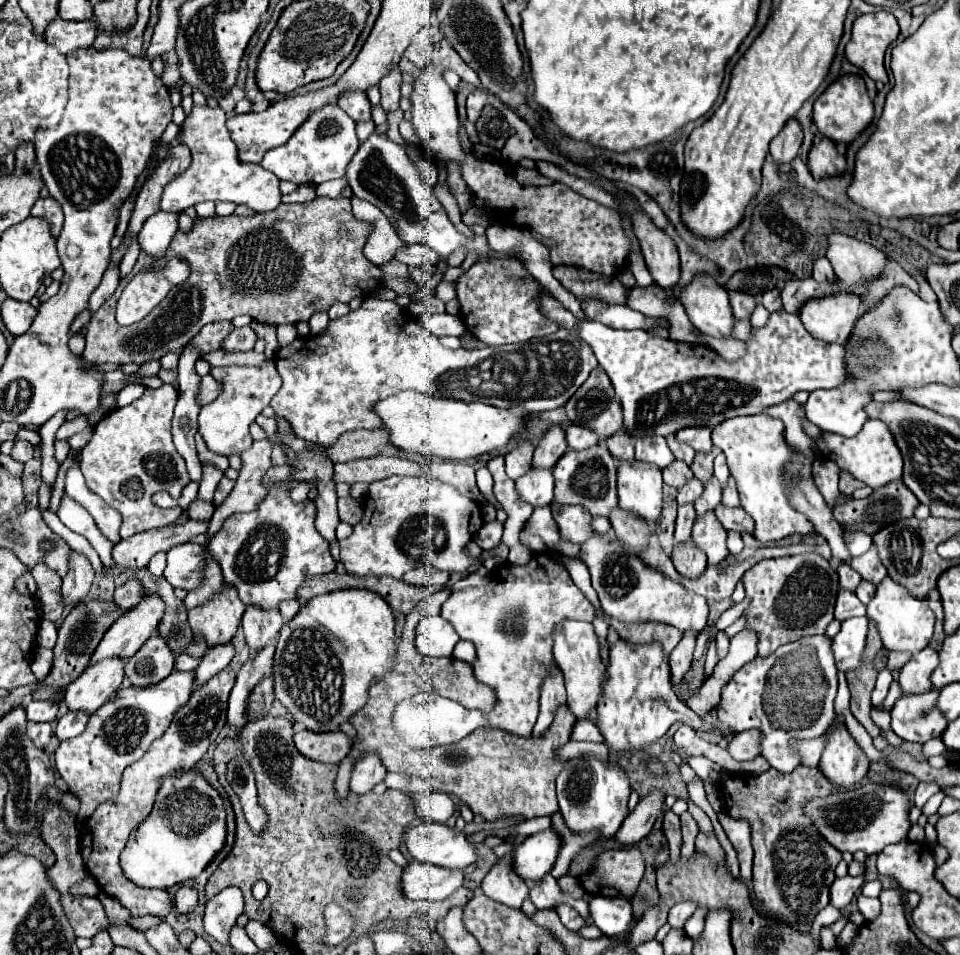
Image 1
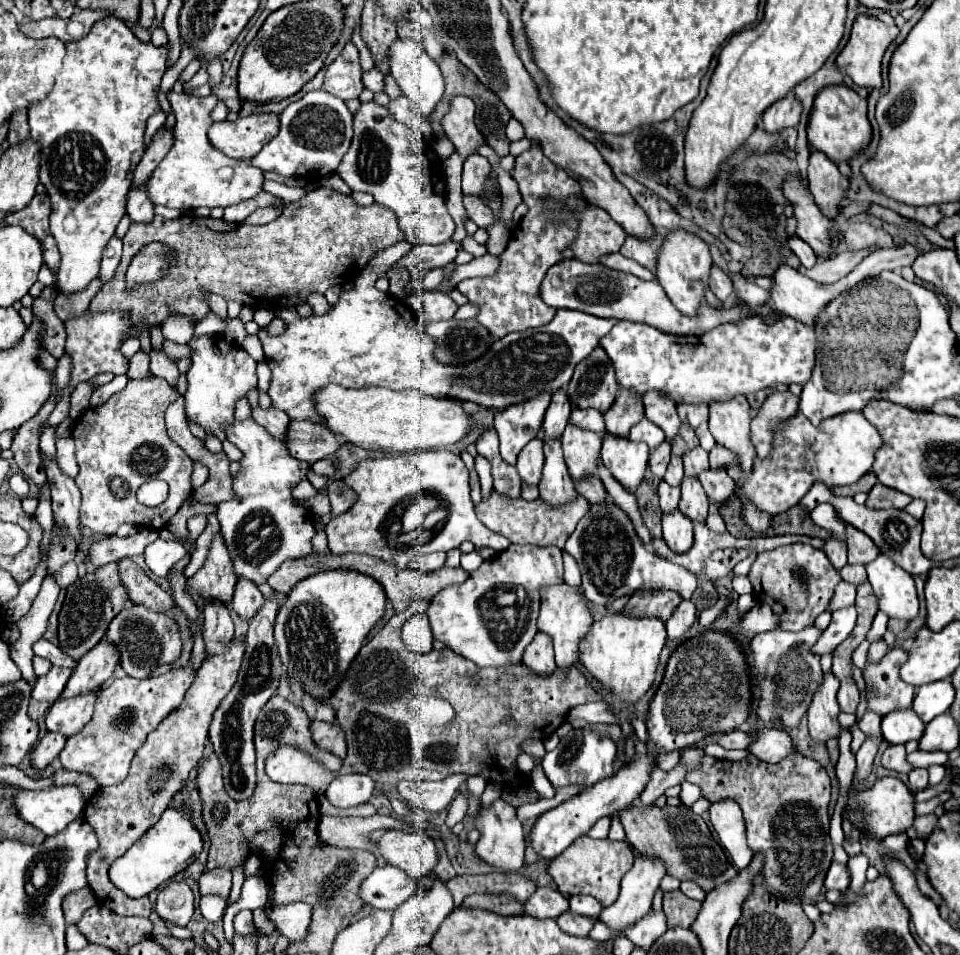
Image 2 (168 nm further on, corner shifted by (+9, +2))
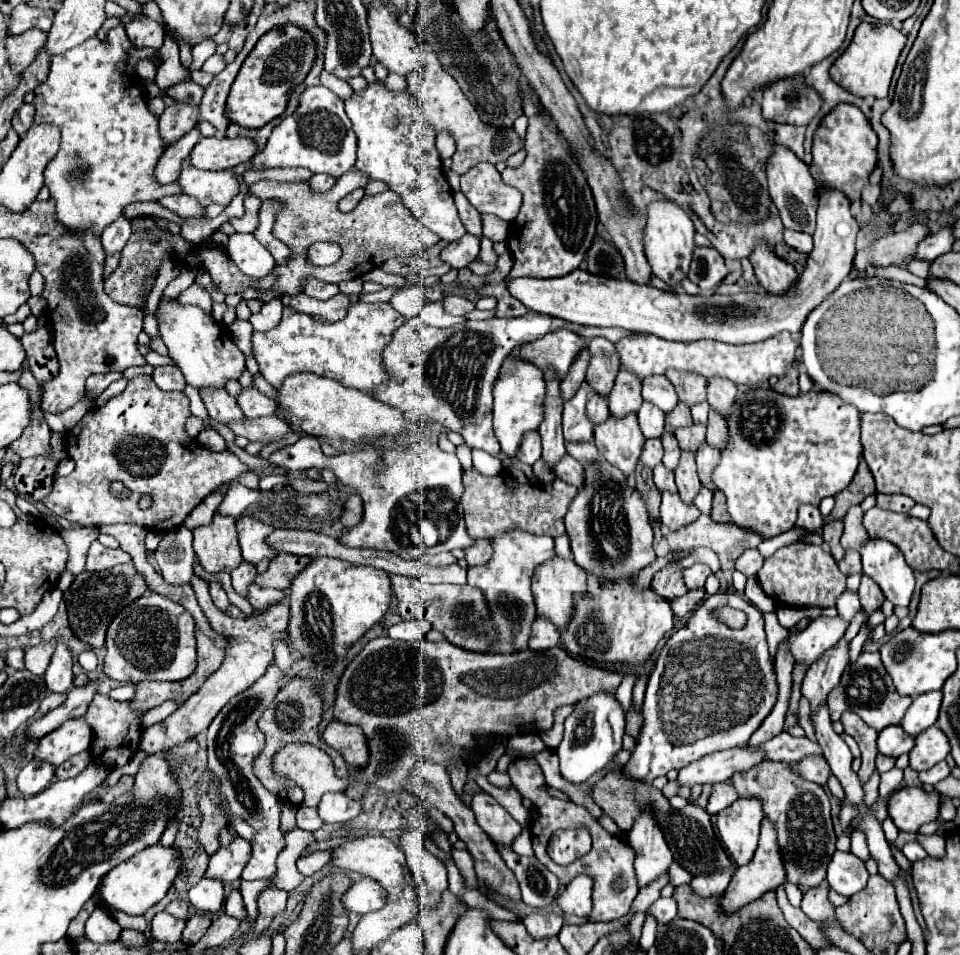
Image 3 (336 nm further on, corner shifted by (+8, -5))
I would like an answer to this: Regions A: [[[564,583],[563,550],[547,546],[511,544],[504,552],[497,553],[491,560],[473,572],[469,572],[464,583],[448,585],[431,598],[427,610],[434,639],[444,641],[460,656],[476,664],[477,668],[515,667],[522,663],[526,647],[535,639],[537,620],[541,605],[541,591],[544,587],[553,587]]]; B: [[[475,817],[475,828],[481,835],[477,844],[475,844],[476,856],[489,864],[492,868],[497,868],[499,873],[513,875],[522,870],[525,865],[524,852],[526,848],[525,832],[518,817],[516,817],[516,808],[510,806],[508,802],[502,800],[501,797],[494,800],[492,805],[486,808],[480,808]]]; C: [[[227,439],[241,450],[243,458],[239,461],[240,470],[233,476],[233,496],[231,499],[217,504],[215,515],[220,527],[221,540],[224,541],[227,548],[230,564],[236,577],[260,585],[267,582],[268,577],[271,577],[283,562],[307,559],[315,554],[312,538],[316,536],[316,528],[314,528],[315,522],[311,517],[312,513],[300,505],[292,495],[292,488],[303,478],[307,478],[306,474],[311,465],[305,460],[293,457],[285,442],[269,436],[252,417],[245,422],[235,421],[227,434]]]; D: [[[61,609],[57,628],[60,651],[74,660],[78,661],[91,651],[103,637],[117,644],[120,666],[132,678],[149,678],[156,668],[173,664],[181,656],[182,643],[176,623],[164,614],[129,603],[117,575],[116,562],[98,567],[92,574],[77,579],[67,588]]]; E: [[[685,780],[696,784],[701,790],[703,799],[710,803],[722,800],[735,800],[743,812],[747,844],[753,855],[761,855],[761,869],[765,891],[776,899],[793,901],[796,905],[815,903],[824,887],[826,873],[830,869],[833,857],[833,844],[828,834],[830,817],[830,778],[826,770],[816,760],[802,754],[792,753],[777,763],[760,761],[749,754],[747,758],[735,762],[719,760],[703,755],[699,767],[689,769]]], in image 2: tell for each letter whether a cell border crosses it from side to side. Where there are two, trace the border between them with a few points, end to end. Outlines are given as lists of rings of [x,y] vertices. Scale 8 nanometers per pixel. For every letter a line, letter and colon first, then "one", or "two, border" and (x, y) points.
A: one
B: one
C: one
D: two, border (129, 603), (107, 625), (105, 636)
E: one

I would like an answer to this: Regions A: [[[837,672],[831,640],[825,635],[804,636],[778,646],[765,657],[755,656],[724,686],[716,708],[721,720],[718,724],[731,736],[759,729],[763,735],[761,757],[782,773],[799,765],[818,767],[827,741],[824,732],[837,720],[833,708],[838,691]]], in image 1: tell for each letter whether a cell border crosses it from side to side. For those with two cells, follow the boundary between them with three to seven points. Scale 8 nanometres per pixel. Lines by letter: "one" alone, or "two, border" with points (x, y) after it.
A: two, border (823, 735), (803, 740), (794, 740), (790, 744), (791, 748), (798, 755), (800, 764)

